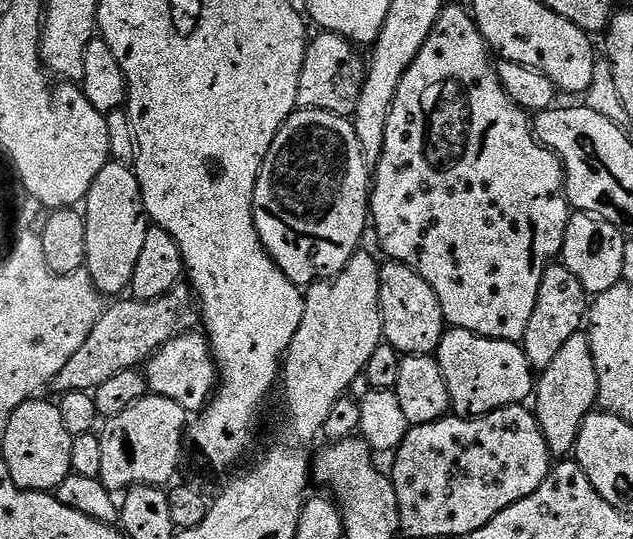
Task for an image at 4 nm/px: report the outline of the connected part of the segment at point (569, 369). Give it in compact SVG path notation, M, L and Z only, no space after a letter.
M580 330L569 338L569 342L565 342L565 346L561 346L557 358L553 358L553 362L549 362L549 366L538 373L533 389L533 411L552 457L567 458L574 453L581 422L585 422L598 399L599 383L593 350L589 346L586 331Z

